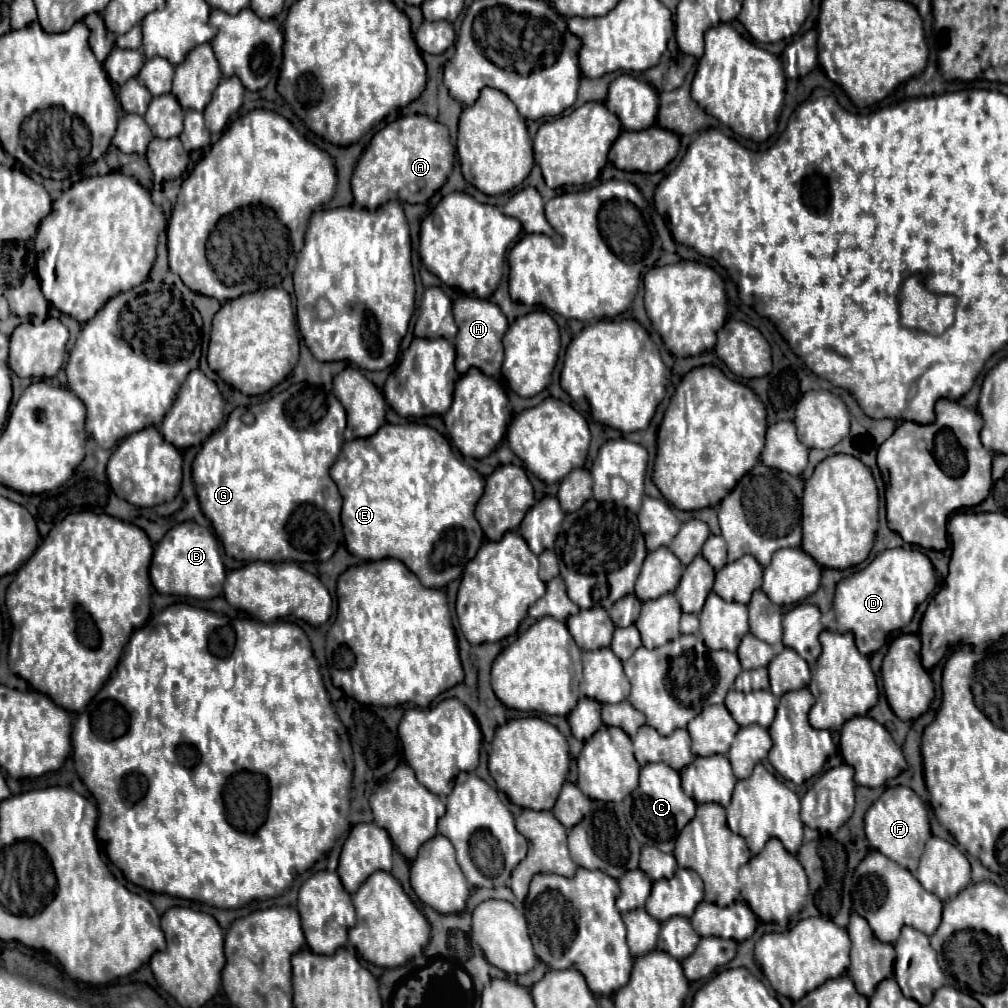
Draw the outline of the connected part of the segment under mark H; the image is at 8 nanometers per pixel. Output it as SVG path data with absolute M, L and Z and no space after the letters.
M462 296L460 300L454 302L454 318L456 318L456 324L458 324L458 336L454 338L456 370L460 374L466 374L468 368L476 366L486 376L498 376L500 366L502 366L502 358L504 358L502 338L508 330L508 320L502 314L502 310L490 300Z

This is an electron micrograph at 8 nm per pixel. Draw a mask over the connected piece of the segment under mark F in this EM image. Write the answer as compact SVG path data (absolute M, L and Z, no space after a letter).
M906 786L886 788L884 794L866 812L866 838L870 846L888 856L890 860L894 860L896 864L908 868L912 874L916 874L922 848L930 836L932 834L926 808L912 788Z

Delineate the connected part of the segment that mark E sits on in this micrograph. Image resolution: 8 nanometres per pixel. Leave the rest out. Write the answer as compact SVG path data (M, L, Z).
M384 424L374 436L370 438L358 438L358 440L350 440L342 446L334 466L330 468L330 476L336 482L344 504L342 504L342 526L344 526L344 538L346 538L346 546L348 552L364 558L364 560L382 560L382 558L396 558L402 560L420 580L422 584L426 584L428 588L444 588L448 582L452 582L454 578L458 578L464 570L464 566L468 564L468 560L472 560L480 548L480 544L484 542L484 534L480 524L474 518L474 506L480 500L482 492L484 492L484 478L474 470L459 456L457 456L450 448L450 442L434 428L426 426L426 424Z

